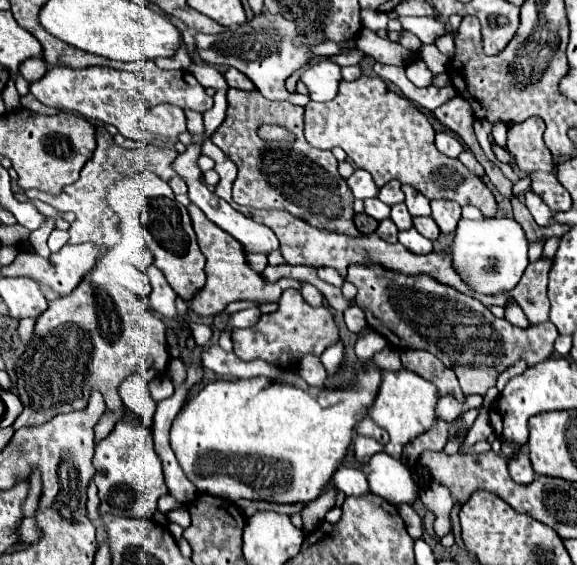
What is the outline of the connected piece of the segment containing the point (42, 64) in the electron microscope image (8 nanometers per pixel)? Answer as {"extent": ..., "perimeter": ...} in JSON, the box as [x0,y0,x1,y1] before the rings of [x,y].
{"extent":[20,57,48,81],"perimeter":[[[32,57],[32,59],[26,59],[22,65],[20,65],[20,73],[26,81],[38,81],[44,77],[44,73],[48,71],[48,65],[42,57]]]}

